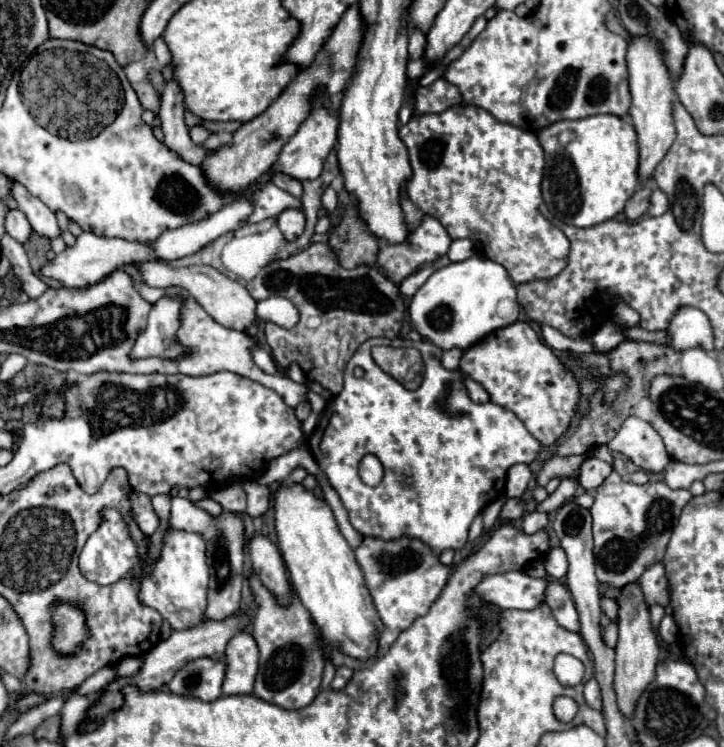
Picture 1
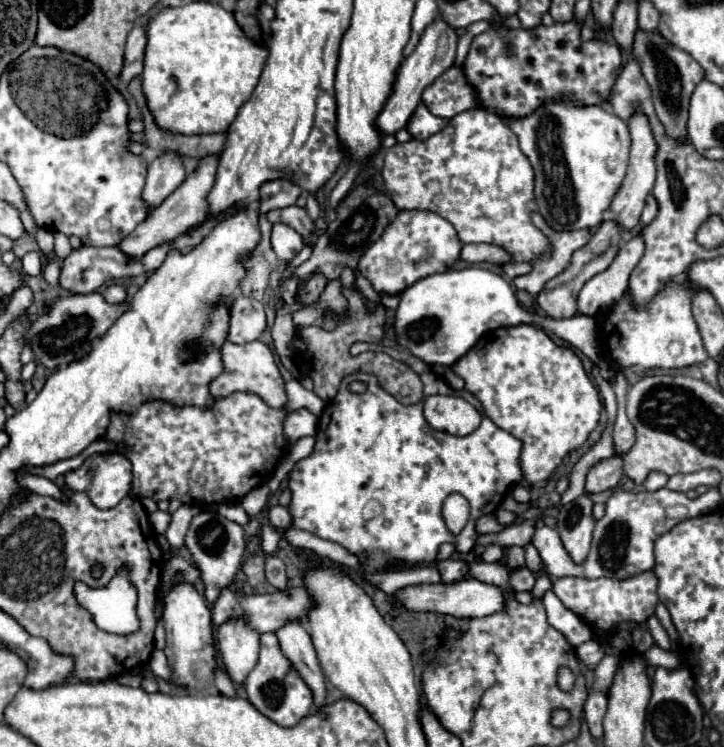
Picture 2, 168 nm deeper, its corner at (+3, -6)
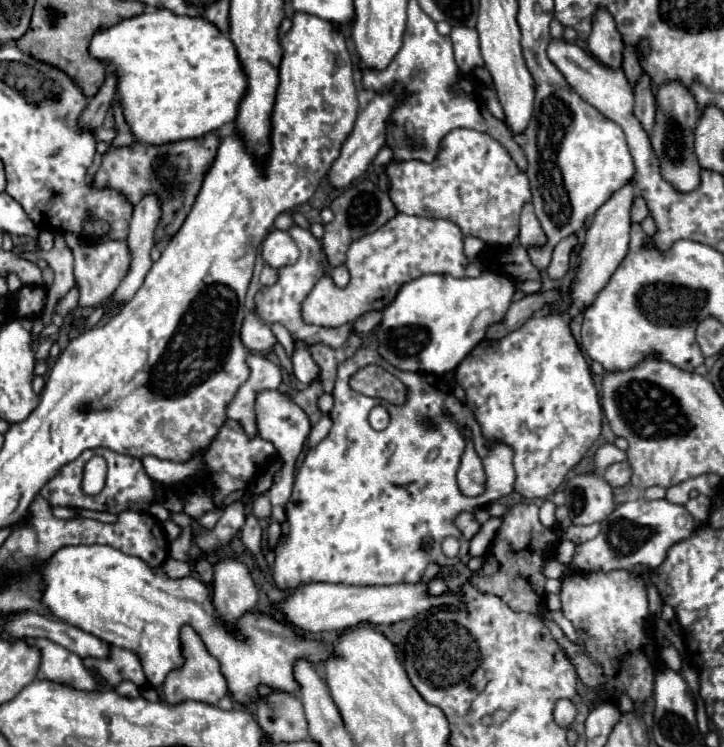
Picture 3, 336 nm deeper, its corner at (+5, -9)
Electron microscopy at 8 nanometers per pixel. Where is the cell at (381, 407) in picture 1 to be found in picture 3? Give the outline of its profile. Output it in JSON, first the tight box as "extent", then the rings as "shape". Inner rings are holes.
{"extent":[274,348,514,590],"shape":[[[360,348],[352,358],[338,366],[336,388],[332,392],[334,408],[330,410],[332,428],[328,436],[314,448],[306,452],[302,466],[296,472],[294,492],[286,504],[286,520],[290,524],[288,534],[280,536],[276,546],[276,562],[274,562],[274,582],[280,590],[294,590],[302,584],[310,582],[334,582],[334,584],[350,584],[350,586],[380,586],[380,584],[412,584],[418,582],[430,562],[438,562],[440,566],[458,564],[462,556],[468,554],[470,542],[462,538],[456,516],[460,512],[474,512],[476,508],[484,508],[490,502],[508,496],[514,490],[514,468],[512,458],[514,452],[504,442],[488,442],[482,434],[472,410],[468,404],[458,402],[452,390],[444,382],[442,376],[422,374],[422,372],[402,372],[390,362],[386,362],[376,350]],[[366,364],[380,364],[394,376],[398,376],[408,388],[408,402],[402,406],[388,404],[380,398],[370,398],[354,392],[348,386],[348,378]],[[376,406],[384,406],[390,414],[390,426],[382,432],[376,432],[368,424],[368,412]],[[460,426],[468,426],[474,436],[474,448],[484,462],[486,472],[486,492],[480,496],[464,496],[456,482],[456,472],[460,468],[460,458],[464,452],[464,438],[460,434]],[[446,536],[454,536],[460,540],[462,548],[456,558],[446,558],[442,554],[442,540]]]}

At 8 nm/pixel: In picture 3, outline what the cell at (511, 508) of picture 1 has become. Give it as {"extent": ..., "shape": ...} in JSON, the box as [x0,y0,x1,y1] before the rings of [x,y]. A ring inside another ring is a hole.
{"extent":[456,512,480,540],"shape":[[[462,512],[458,518],[456,518],[456,524],[462,532],[462,536],[466,540],[472,540],[478,532],[480,532],[480,522],[474,518],[474,514],[468,514],[468,512]]]}

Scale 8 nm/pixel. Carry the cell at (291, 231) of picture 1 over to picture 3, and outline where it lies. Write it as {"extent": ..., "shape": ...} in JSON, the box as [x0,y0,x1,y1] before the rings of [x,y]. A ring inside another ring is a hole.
{"extent":[262,230,300,268],"shape":[[[272,230],[262,244],[262,258],[274,268],[294,264],[300,256],[296,242],[284,230]]]}

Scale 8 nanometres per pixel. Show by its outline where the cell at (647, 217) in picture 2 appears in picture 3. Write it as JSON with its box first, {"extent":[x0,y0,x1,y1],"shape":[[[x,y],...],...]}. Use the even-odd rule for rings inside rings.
{"extent":[632,196,650,222],"shape":[[[638,196],[638,198],[634,200],[634,206],[632,206],[632,222],[642,222],[648,214],[650,214],[650,212],[648,212],[646,200]]]}

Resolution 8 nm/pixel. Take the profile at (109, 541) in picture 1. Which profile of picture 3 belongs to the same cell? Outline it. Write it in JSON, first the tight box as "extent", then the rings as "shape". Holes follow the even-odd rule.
{"extent":[162,624,228,704],"shape":[[[190,624],[182,626],[180,644],[182,644],[184,664],[180,668],[172,670],[162,684],[166,702],[168,704],[178,704],[182,700],[200,700],[200,702],[208,702],[208,704],[218,704],[218,700],[228,692],[226,678],[220,670],[220,662],[206,650],[206,644],[202,642],[198,632]]]}

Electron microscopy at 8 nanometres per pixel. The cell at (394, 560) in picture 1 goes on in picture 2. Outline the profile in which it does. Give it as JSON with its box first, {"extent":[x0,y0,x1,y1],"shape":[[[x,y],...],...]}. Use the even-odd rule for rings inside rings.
{"extent":[246,633,312,727],"shape":[[[264,633],[260,637],[260,659],[256,667],[250,671],[246,679],[246,693],[248,701],[270,721],[280,727],[294,727],[300,719],[312,713],[312,691],[300,679],[300,675],[292,669],[292,663],[284,659],[278,639],[274,633]]]}

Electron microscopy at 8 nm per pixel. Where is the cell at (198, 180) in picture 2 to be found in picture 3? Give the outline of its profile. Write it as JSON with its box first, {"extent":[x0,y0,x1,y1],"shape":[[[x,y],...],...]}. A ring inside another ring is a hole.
{"extent":[64,234,130,308],"shape":[[[64,234],[64,240],[74,254],[74,276],[80,288],[80,306],[86,308],[86,306],[104,304],[104,300],[114,294],[114,290],[120,286],[122,278],[130,270],[130,248],[122,240],[88,244],[88,242],[80,242],[79,238],[72,234]]]}

